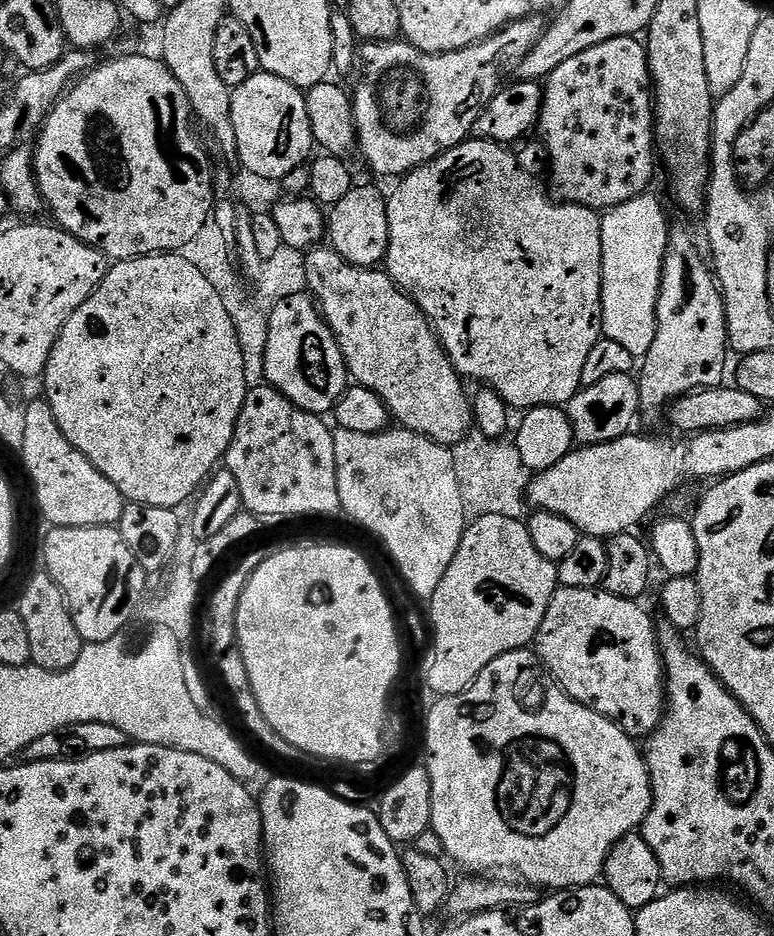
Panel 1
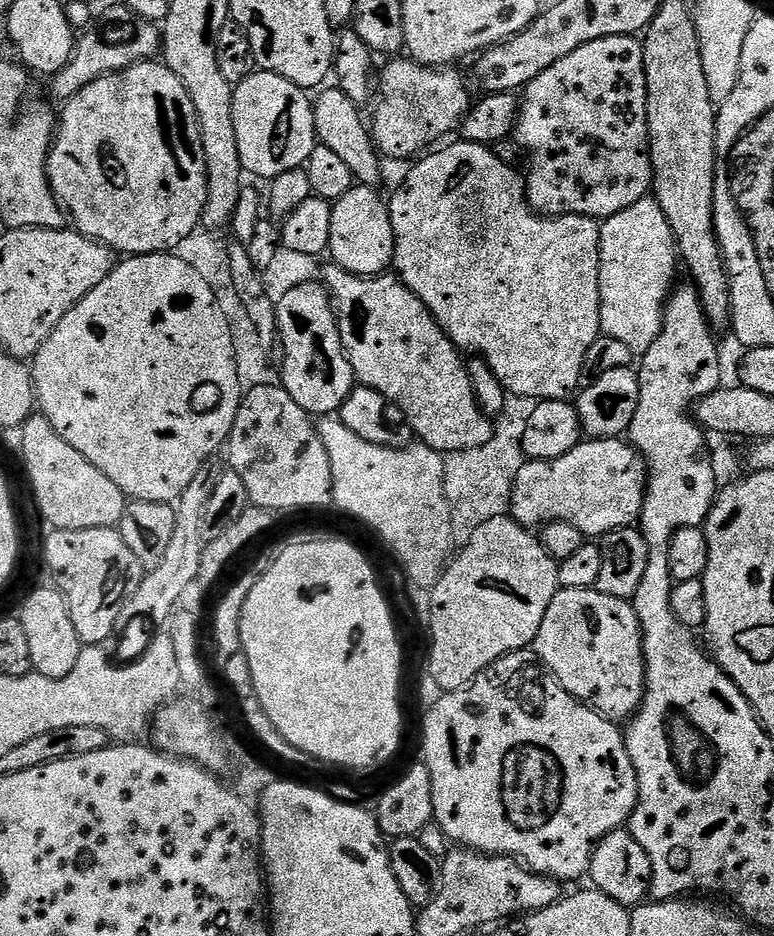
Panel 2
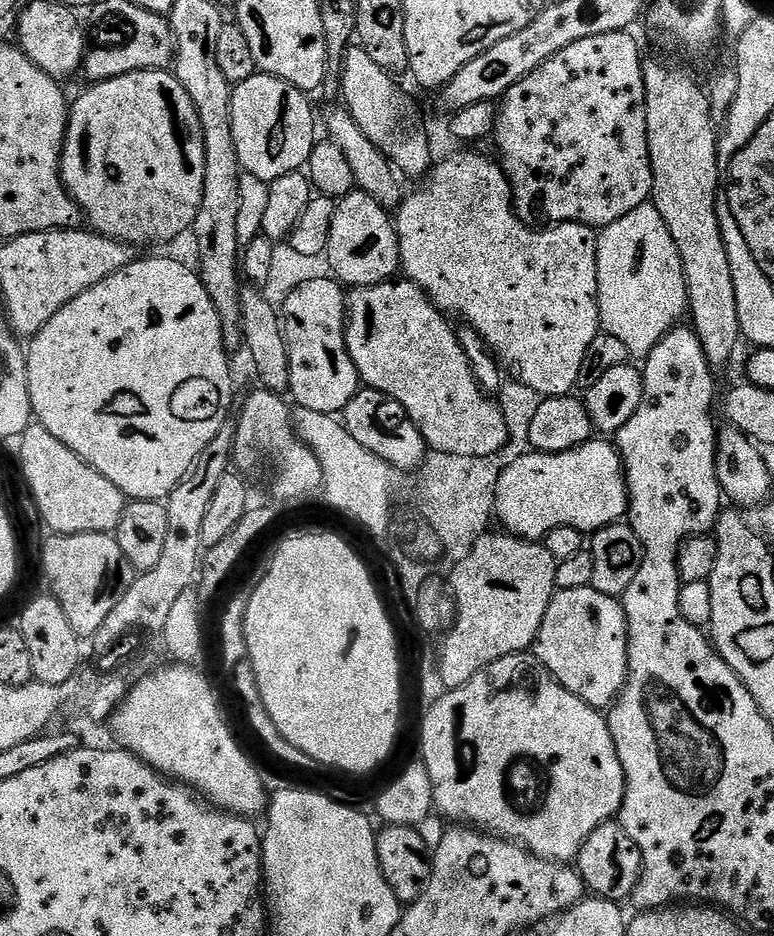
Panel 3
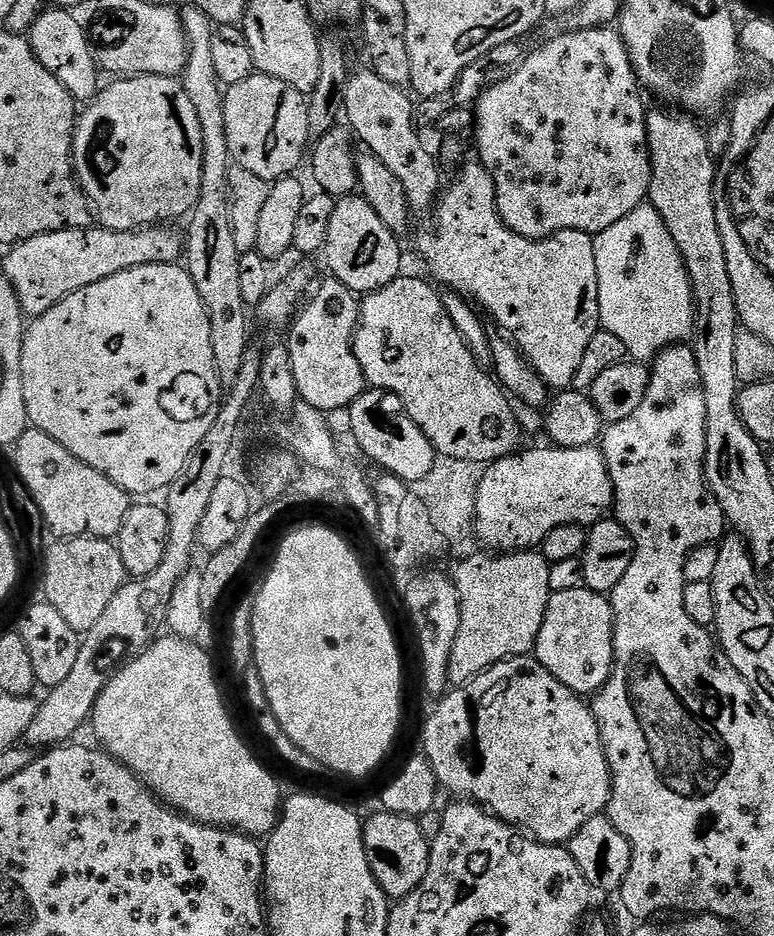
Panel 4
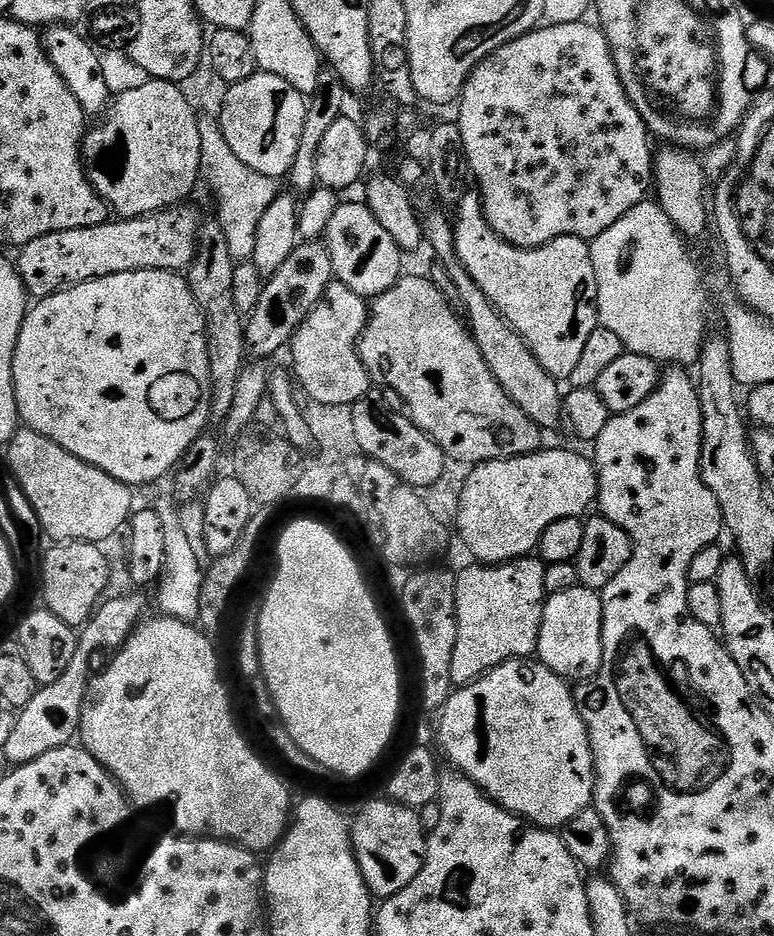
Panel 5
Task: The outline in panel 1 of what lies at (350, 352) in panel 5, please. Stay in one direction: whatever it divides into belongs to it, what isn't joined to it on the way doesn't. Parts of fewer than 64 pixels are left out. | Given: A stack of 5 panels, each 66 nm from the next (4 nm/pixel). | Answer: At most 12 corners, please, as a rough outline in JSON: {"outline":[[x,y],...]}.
{"outline":[[305,293],[268,322],[265,381],[302,410],[331,413],[350,377]]}

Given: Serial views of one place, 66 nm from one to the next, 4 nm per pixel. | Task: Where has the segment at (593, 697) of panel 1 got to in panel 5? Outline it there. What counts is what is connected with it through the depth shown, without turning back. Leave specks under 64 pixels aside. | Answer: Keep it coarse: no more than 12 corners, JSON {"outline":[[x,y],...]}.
{"outline":[[595,588],[545,599],[539,663],[565,682],[602,666]]}

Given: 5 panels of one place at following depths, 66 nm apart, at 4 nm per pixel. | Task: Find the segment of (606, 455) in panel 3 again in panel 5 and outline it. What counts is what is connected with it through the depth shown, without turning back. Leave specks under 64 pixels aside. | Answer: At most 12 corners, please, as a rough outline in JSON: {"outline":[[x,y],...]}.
{"outline":[[548,448],[475,465],[454,521],[473,561],[511,564],[583,517],[596,465]]}

